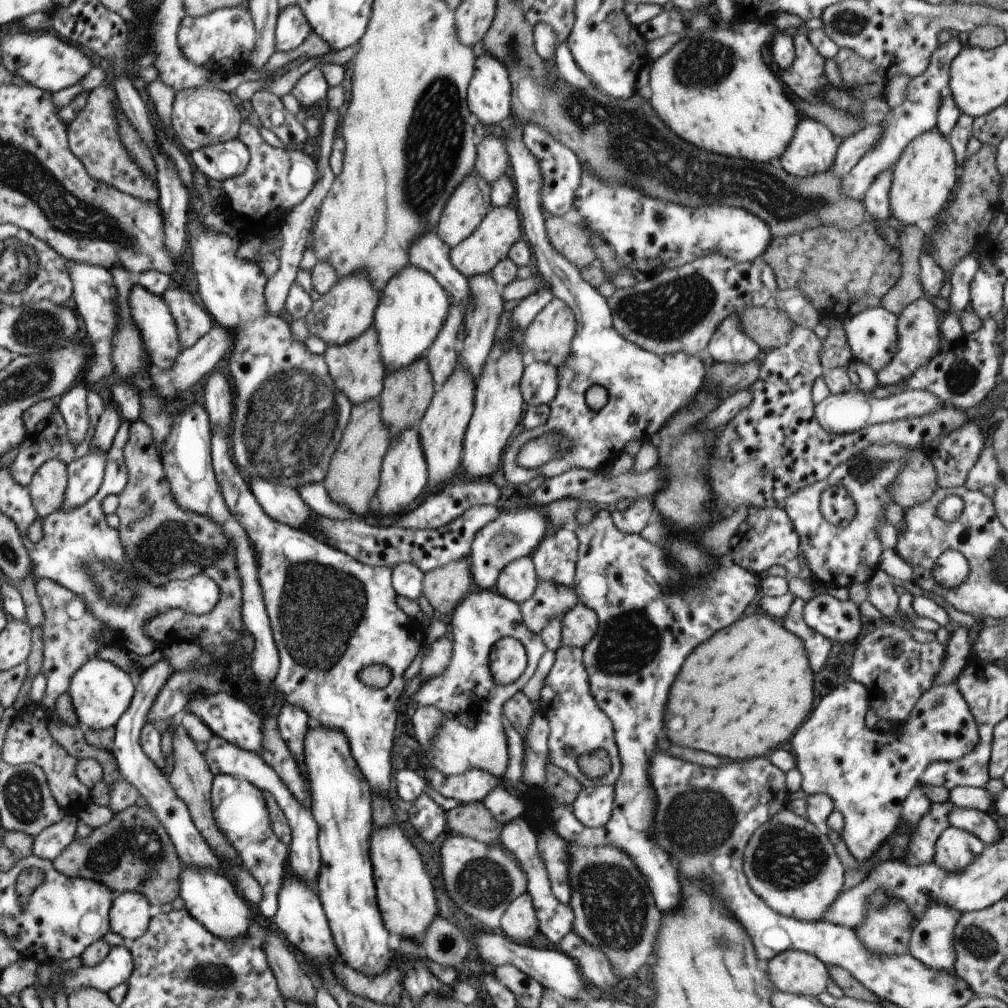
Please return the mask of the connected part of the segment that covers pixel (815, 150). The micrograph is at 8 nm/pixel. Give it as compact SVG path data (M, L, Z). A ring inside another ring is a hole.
M801 114L791 142L779 158L781 168L795 178L823 174L831 168L839 142L823 124Z

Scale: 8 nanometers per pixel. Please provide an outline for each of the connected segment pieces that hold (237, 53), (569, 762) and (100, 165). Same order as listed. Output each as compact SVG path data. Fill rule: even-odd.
M237 6L237 8L215 10L207 16L201 16L201 18L185 16L179 24L179 30L177 30L177 46L183 52L185 60L193 62L195 66L207 68L211 74L225 72L225 76L231 76L239 70L245 70L245 68L249 68L249 56L251 56L251 50L255 48L255 26L253 26L251 14L249 14L247 6Z
M559 646L555 650L555 662L551 670L545 676L545 682L541 686L541 700L539 700L539 712L549 720L549 762L559 766L561 770L569 772L571 776L577 778L577 782L583 788L591 786L615 786L619 776L621 776L621 758L619 758L619 748L615 742L615 730L607 714L597 706L589 692L589 680L587 680L587 670L583 666L583 648L571 648L571 646ZM569 746L571 754L563 754L563 748Z
M99 86L91 92L87 92L85 106L79 110L77 118L65 126L69 148L83 162L83 166L87 168L91 178L101 180L137 200L155 204L159 200L157 186L153 186L143 176L143 172L133 164L133 160L127 156L127 152L123 150L123 146L117 138L117 124L115 124L115 110L113 110L115 98L117 98L115 90L109 90L107 86Z

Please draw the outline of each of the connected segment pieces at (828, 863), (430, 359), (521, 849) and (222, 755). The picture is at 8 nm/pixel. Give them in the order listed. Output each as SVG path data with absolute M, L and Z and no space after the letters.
M787 808L779 810L769 822L761 824L751 834L751 840L747 842L743 854L743 872L749 880L751 890L755 890L755 894L769 908L773 908L781 916L803 920L803 922L819 922L823 918L827 906L841 894L843 874L845 874L845 870L841 868L833 852L833 844L827 840L827 832L823 828L813 826L807 818L801 818Z
M451 306L447 312L447 320L439 332L439 336L433 340L431 348L425 354L429 374L433 378L435 390L439 390L447 378L453 374L457 366L457 340L455 334L463 322L463 312L459 306Z
M519 814L517 818L513 818L509 824L503 824L503 830L499 834L501 838L501 846L513 854L513 858L519 860L525 876L527 876L527 894L531 896L531 902L533 902L533 908L535 908L535 916L537 916L537 930L553 944L557 944L567 932L571 932L573 928L573 912L569 908L569 904L561 904L557 902L557 898L551 894L551 884L549 884L549 878L547 878L547 872L545 872L545 866L539 858L539 852L537 852L537 840L535 840L535 832L531 830L531 826L525 822L525 816Z
M211 736L203 746L203 756L205 756L205 762L209 766L209 770L213 772L213 776L217 774L227 774L227 776L233 776L237 780L245 780L249 784L253 784L255 788L259 788L263 794L271 794L277 802L277 806L283 810L285 818L287 818L287 824L291 828L291 844L289 844L289 854L287 854L287 864L291 868L291 872L297 876L297 880L303 880L307 882L307 886L311 886L313 890L317 890L317 870L321 866L321 852L319 852L319 844L317 844L317 822L313 820L311 816L311 808L309 806L303 806L295 794L291 794L291 790L287 790L287 786L281 782L279 774L267 764L263 762L263 758L259 758L257 754L253 752L247 752L227 740L223 740L221 736Z

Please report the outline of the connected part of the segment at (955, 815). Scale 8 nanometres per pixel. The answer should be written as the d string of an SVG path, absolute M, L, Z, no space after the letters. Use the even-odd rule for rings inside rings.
M951 808L951 812L947 814L947 822L953 828L967 830L979 836L979 840L983 840L985 846L997 844L1001 840L1001 830L997 828L997 824L991 820L987 812L973 810L973 808Z

